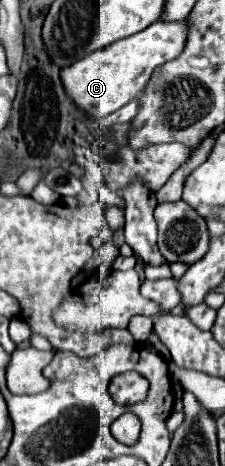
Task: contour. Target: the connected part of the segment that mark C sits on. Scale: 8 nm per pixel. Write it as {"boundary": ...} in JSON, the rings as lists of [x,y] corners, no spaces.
{"boundary":[[[158,20],[146,30],[122,38],[102,50],[88,54],[86,58],[74,62],[72,66],[66,66],[60,72],[64,88],[82,110],[98,118],[104,118],[114,110],[122,108],[124,104],[128,104],[130,100],[138,98],[140,92],[144,92],[152,72],[158,66],[174,60],[186,46],[186,40],[188,40],[188,20],[178,20],[178,22]]]}

